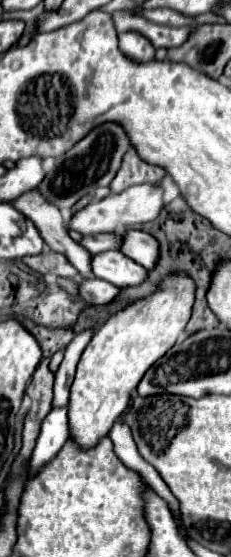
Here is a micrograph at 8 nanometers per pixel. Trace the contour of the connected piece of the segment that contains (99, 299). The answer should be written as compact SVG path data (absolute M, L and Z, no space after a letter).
M82 278L78 284L78 296L88 302L88 304L108 304L116 298L116 294L120 292L120 288L112 286L106 280L98 280L98 278Z

